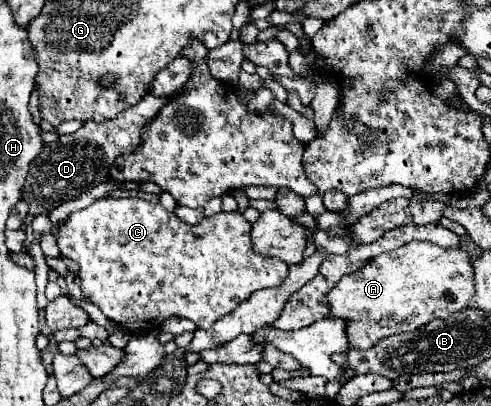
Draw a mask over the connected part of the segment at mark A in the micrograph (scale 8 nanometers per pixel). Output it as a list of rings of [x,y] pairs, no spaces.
[[[407,243],[401,249],[391,251],[389,255],[379,255],[371,259],[363,269],[357,273],[351,273],[343,277],[329,293],[329,305],[331,305],[331,315],[345,319],[347,321],[347,335],[351,341],[351,349],[369,349],[373,347],[379,339],[395,335],[395,333],[405,333],[405,331],[415,331],[417,327],[429,323],[431,319],[445,319],[455,311],[467,309],[469,301],[475,293],[473,287],[473,265],[471,257],[465,249],[443,249],[433,243]]]

